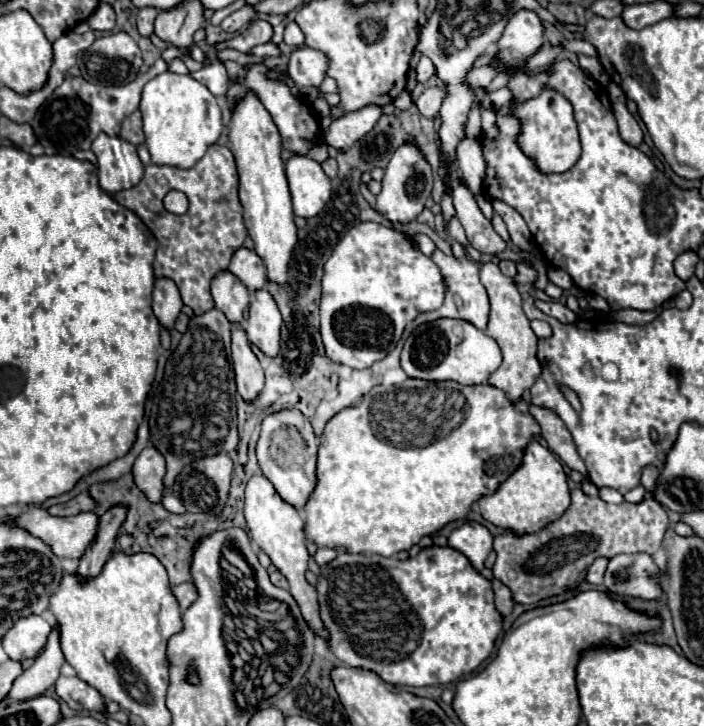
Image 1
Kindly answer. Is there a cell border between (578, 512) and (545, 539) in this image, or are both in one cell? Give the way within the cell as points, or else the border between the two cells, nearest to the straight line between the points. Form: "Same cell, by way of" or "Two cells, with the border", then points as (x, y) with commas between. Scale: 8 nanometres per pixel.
Same cell, by way of (557, 525)

